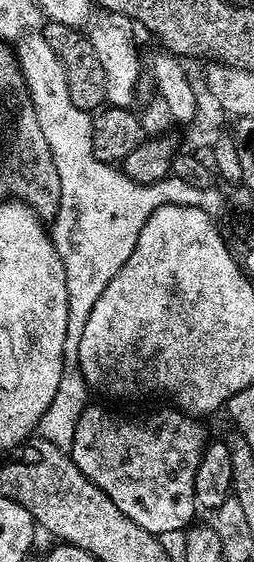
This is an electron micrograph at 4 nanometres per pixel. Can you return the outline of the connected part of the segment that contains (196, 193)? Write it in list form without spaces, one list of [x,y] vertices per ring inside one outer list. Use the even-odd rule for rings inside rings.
[[[30,30],[25,35],[25,47],[19,51],[19,66],[25,72],[25,84],[35,105],[43,137],[51,149],[55,169],[61,182],[61,208],[51,219],[51,238],[61,256],[67,281],[67,337],[63,345],[63,369],[59,377],[59,389],[51,397],[51,405],[43,413],[39,424],[40,438],[62,449],[73,446],[75,427],[87,405],[85,399],[91,395],[91,388],[85,382],[79,361],[79,337],[83,337],[83,328],[95,309],[103,289],[127,265],[127,257],[139,241],[147,217],[163,205],[191,205],[203,209],[211,216],[222,210],[223,195],[213,187],[196,187],[185,179],[166,177],[154,183],[136,183],[127,177],[124,170],[112,163],[99,161],[93,152],[93,115],[80,111],[67,93],[67,81],[63,65],[47,45],[40,30]],[[132,211],[141,211],[138,215],[129,215]]]

